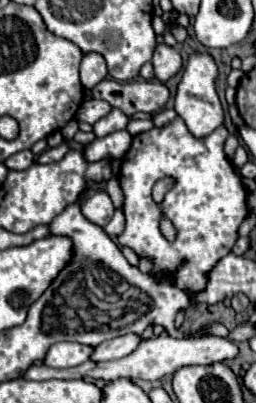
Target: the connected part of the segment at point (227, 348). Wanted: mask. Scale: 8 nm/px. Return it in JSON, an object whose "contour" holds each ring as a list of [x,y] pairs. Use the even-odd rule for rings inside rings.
{"contour":[[[156,336],[150,340],[144,340],[138,350],[134,350],[130,356],[124,356],[120,360],[112,362],[94,362],[88,360],[76,368],[66,368],[66,370],[56,370],[48,366],[34,364],[24,378],[28,380],[50,380],[50,378],[104,378],[104,380],[116,380],[116,378],[142,378],[142,380],[158,380],[166,374],[174,374],[176,370],[190,366],[190,364],[214,364],[214,362],[224,362],[232,360],[240,354],[238,346],[230,342],[228,338],[218,338],[218,336],[206,336],[206,338],[172,338],[172,336]]]}

